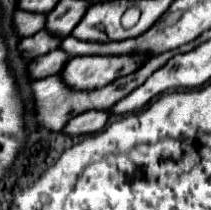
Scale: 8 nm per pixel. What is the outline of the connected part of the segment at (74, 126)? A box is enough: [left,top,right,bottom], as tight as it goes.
[64,110,110,136]

